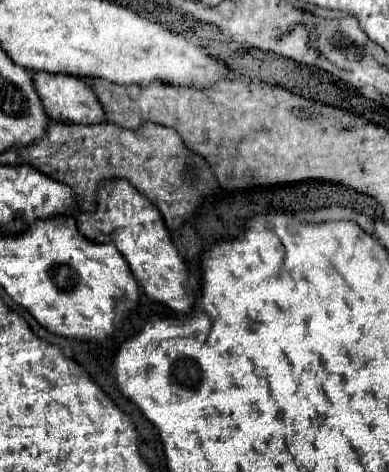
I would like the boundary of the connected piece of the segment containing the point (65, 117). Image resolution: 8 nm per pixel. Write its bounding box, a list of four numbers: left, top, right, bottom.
[33,72,105,124]

